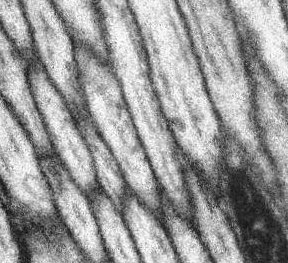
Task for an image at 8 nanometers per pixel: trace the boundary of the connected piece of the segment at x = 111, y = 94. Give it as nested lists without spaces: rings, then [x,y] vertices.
[[[80,44],[75,45],[73,53],[75,54],[75,67],[79,85],[81,86],[83,97],[85,98],[85,107],[92,118],[97,133],[102,137],[102,140],[106,143],[114,160],[117,162],[126,189],[141,203],[144,203],[144,205],[146,205],[146,207],[148,207],[163,223],[163,218],[159,213],[162,193],[160,193],[153,170],[140,144],[127,109],[127,104],[124,102],[118,79],[114,76],[108,64],[92,56],[91,53]]]

